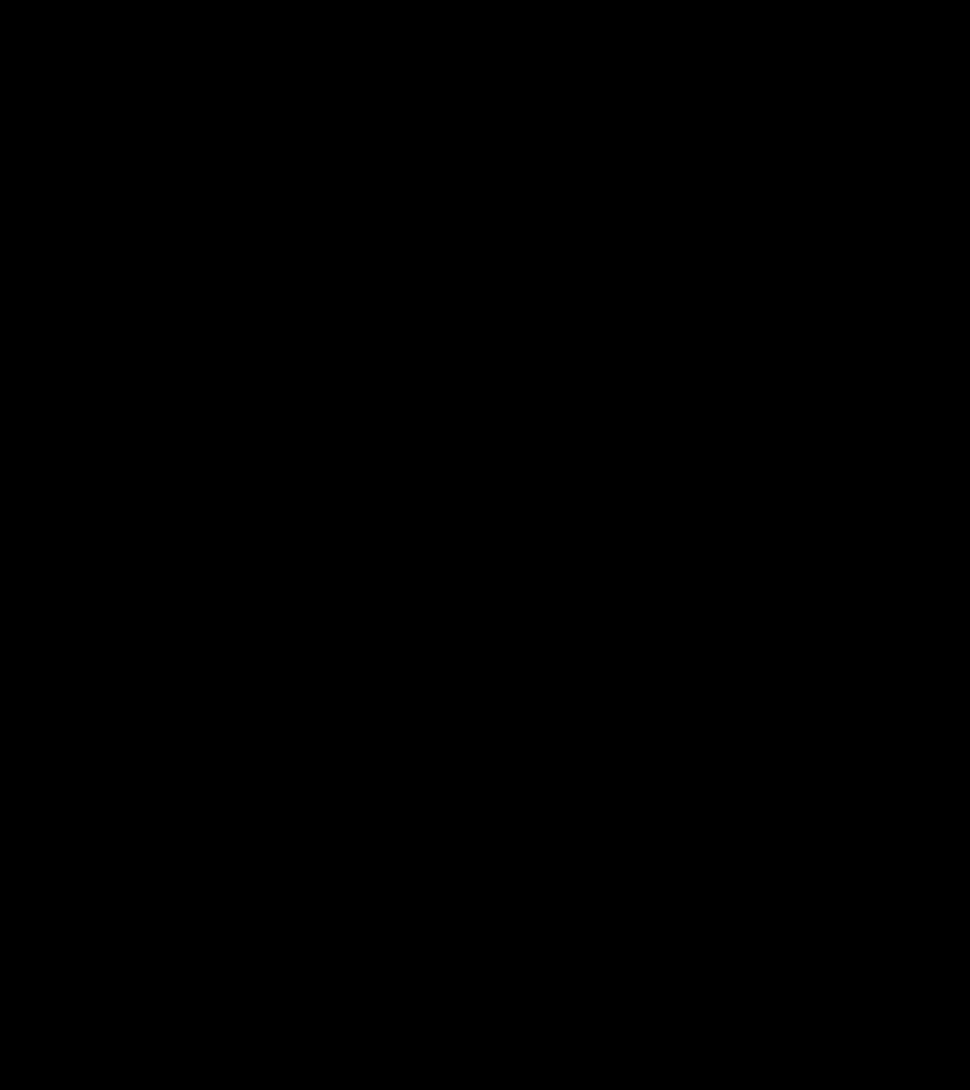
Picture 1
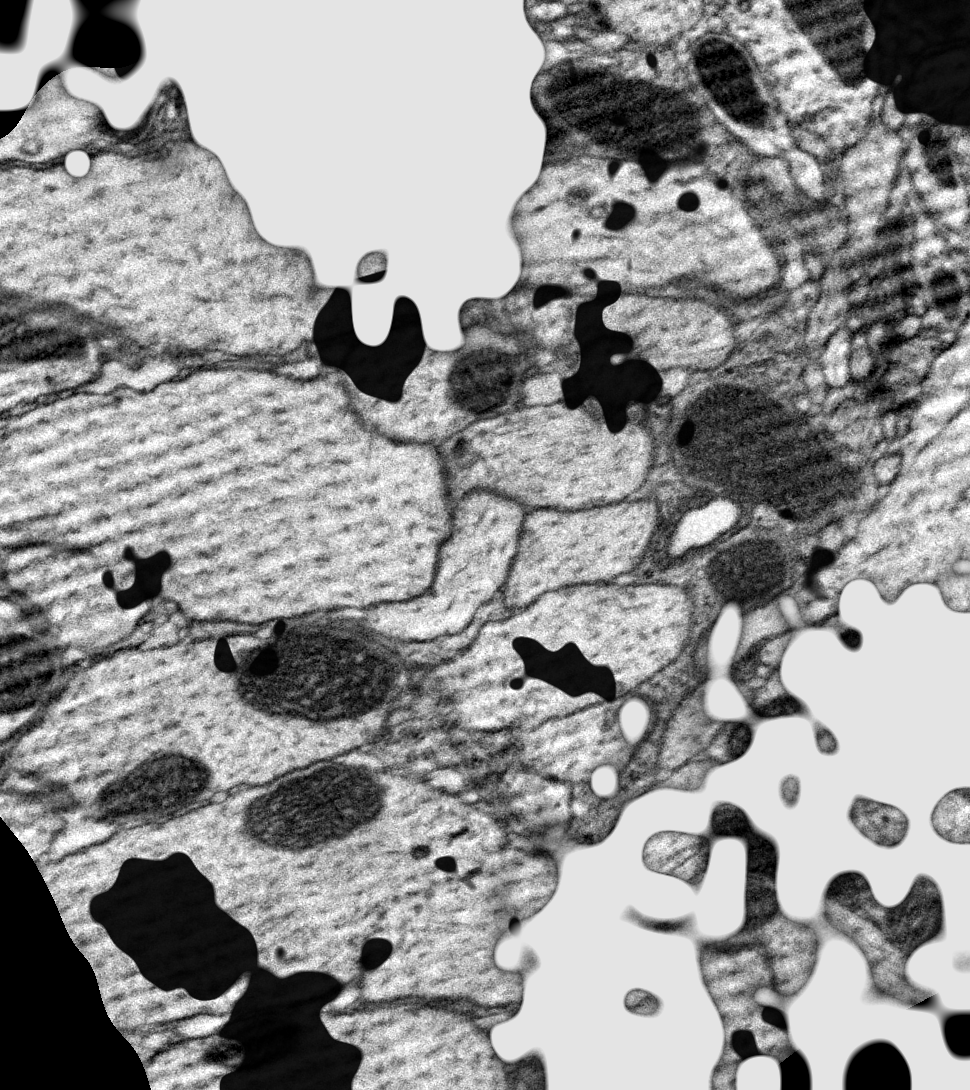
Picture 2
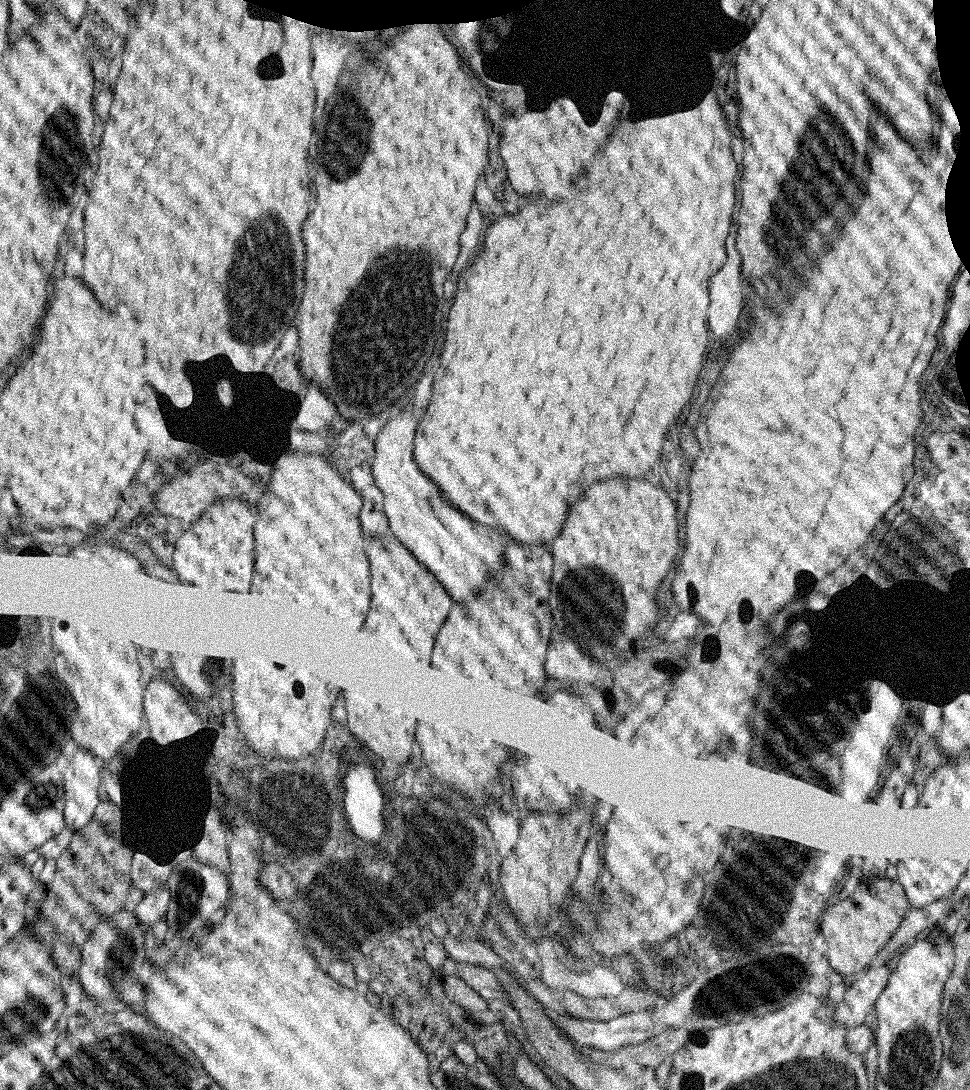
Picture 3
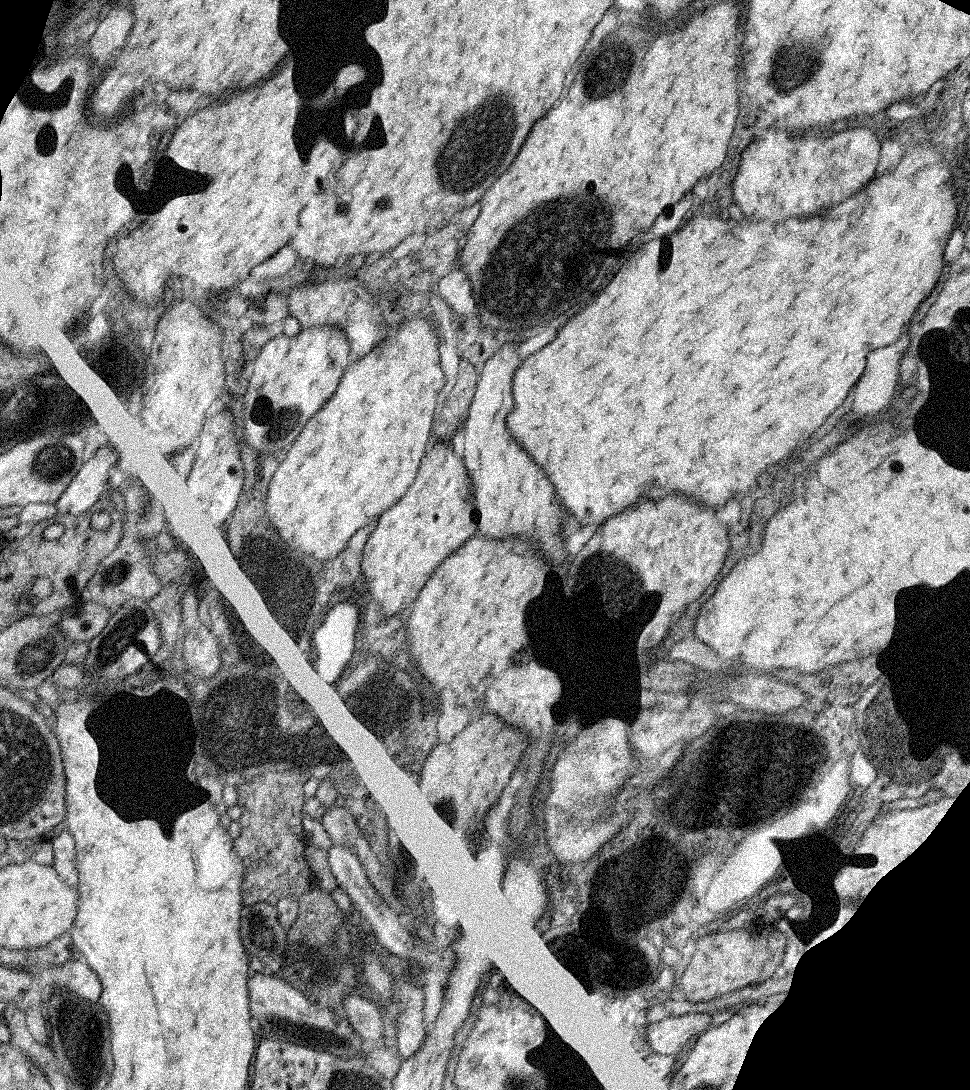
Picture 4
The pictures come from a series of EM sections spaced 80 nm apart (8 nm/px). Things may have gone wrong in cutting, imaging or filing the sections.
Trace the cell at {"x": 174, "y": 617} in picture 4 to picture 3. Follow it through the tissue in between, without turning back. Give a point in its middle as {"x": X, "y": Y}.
{"x": 211, "y": 849}

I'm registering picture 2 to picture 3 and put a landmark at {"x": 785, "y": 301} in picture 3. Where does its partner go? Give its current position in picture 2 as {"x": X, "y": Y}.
{"x": 126, "y": 314}

